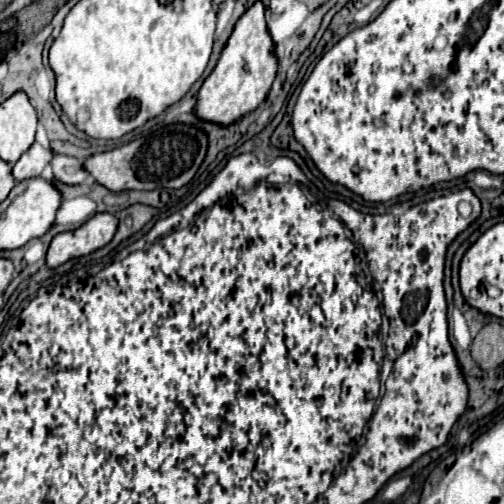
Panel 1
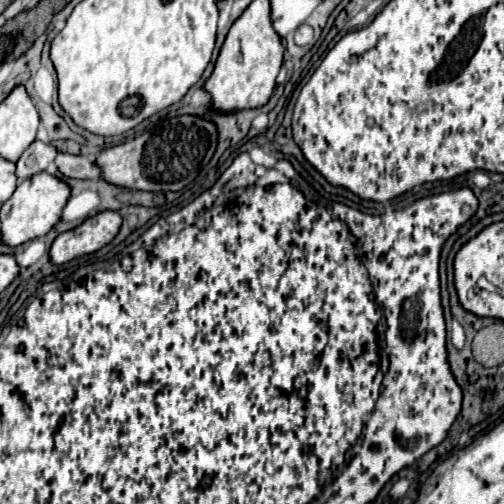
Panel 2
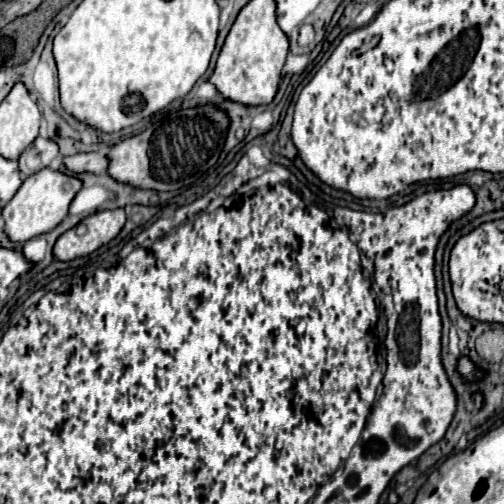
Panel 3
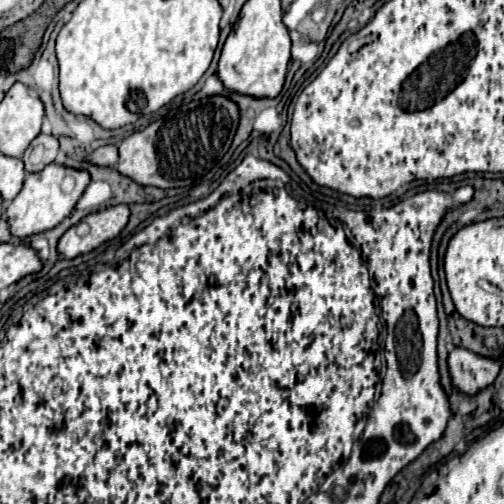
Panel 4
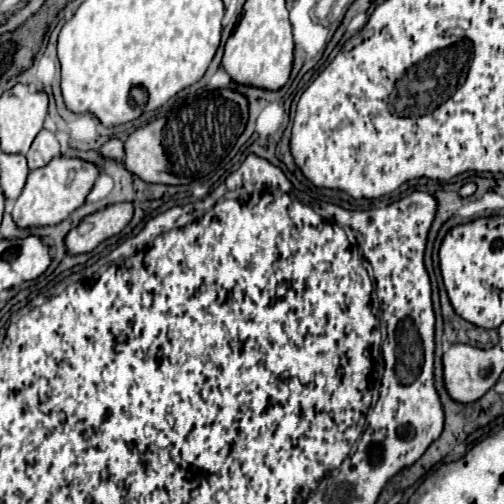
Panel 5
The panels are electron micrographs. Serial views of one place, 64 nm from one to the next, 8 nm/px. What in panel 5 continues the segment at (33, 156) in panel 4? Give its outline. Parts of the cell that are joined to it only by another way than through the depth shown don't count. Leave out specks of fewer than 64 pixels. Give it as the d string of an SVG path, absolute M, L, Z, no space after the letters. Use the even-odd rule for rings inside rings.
M42 130L36 140L32 142L26 158L30 168L42 168L46 166L54 156L60 154L60 144L56 140L56 134L50 130Z

